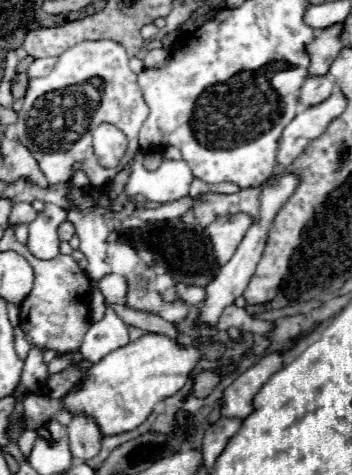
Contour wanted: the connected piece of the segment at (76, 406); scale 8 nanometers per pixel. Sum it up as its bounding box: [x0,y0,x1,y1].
[64,332,200,436]

